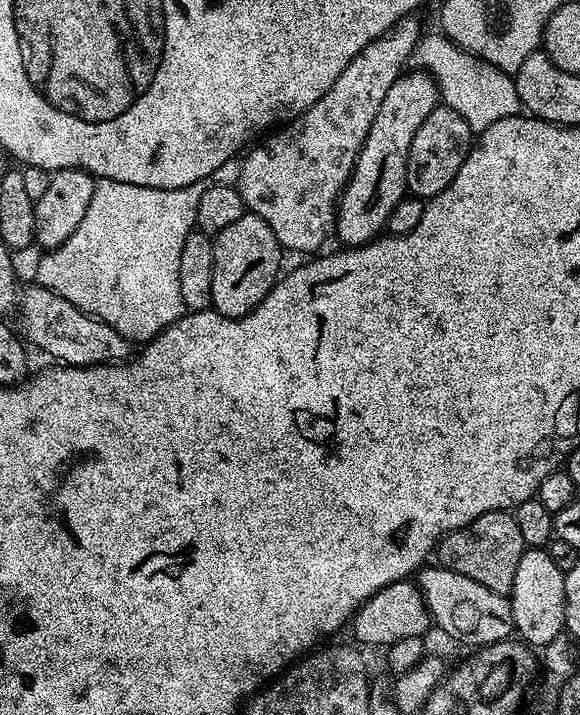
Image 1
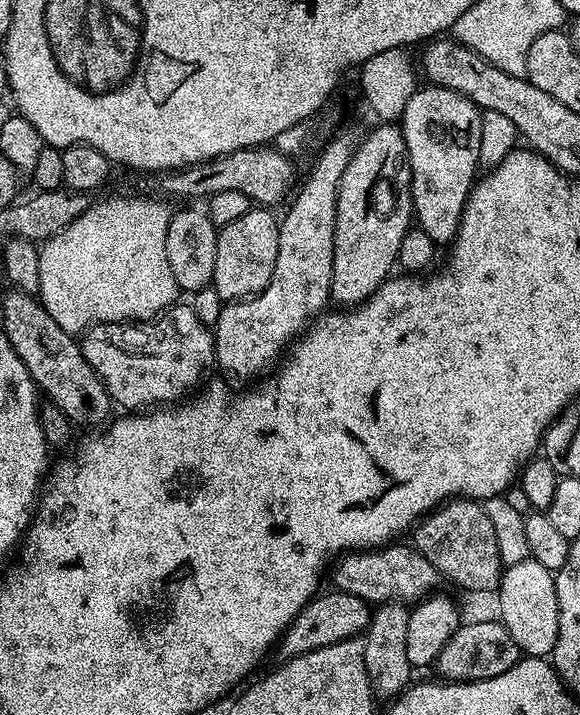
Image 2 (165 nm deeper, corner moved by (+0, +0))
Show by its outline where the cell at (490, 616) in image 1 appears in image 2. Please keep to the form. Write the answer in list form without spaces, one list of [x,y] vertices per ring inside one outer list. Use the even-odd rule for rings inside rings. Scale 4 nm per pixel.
[[[393,542],[379,550],[361,550],[359,552],[346,552],[339,557],[331,565],[330,580],[334,583],[335,591],[345,592],[346,594],[354,594],[358,598],[371,602],[373,605],[379,606],[389,602],[399,602],[405,606],[415,605],[417,602],[433,595],[437,591],[436,588],[442,584],[440,572],[434,566],[430,566],[430,562],[420,552],[408,548],[401,542]]]

